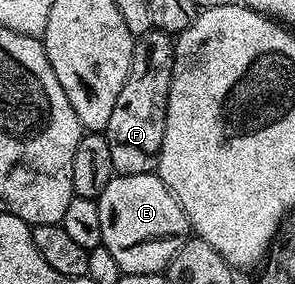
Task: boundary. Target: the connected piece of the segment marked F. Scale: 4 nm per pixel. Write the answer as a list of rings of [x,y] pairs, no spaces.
[[[152,29],[135,38],[128,81],[124,81],[120,97],[116,97],[116,106],[104,132],[108,153],[112,153],[112,165],[119,175],[149,175],[157,168],[164,141],[173,64],[174,39],[167,32]]]

